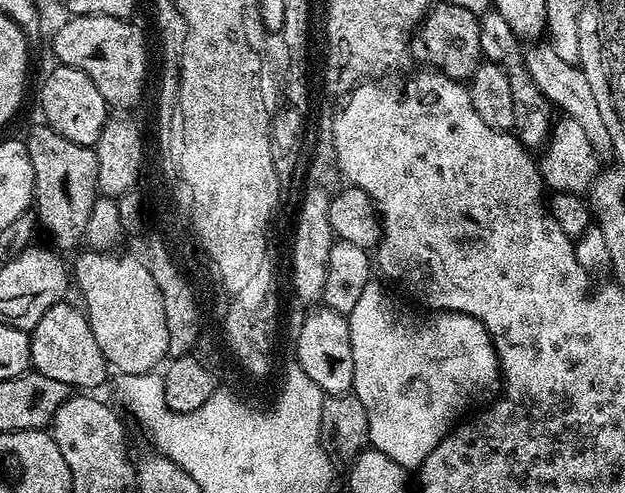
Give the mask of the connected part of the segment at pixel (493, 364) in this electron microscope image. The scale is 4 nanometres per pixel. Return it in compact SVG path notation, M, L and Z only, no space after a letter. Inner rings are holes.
M378 282L365 285L353 313L347 316L353 341L353 393L367 410L370 446L397 465L418 469L474 403L490 404L500 394L499 354L481 321L456 311L435 311L424 319L410 315Z

